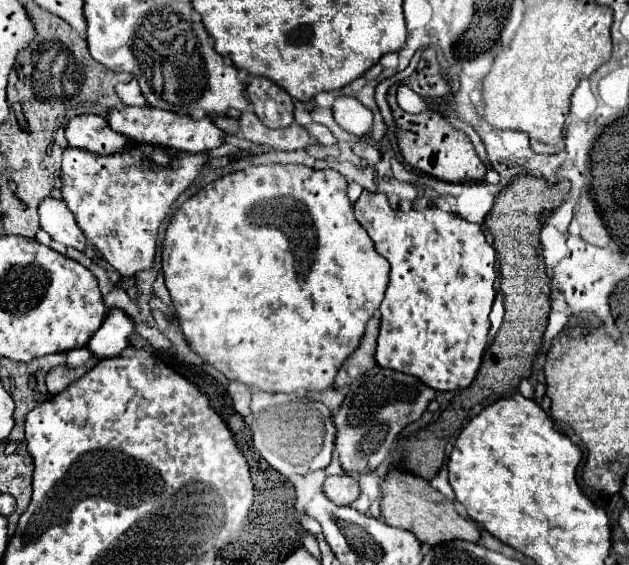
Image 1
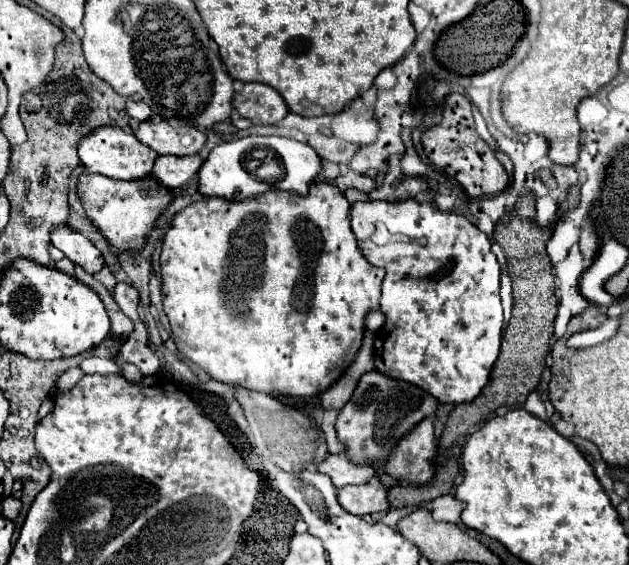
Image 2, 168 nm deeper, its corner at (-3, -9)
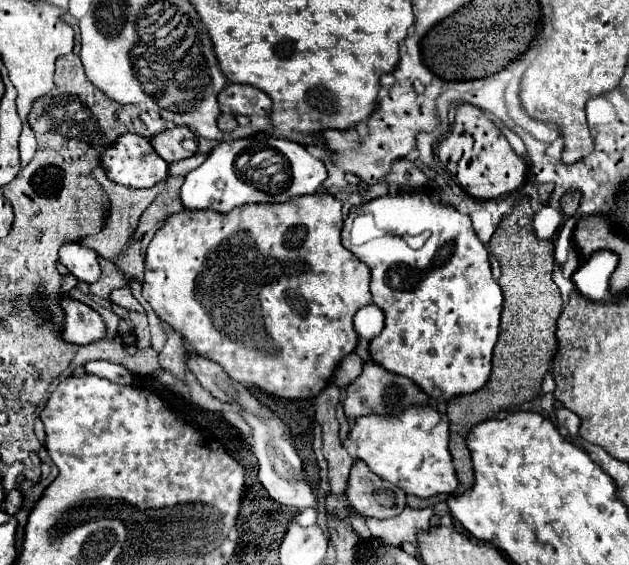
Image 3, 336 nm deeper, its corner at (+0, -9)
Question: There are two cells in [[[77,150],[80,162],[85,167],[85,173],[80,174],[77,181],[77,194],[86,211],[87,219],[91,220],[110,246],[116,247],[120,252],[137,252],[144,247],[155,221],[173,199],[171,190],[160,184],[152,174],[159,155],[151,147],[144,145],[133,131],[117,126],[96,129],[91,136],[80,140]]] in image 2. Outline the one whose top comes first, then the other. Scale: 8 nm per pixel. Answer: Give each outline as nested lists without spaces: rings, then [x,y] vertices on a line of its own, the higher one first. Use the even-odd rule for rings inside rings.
[[[117,126],[96,129],[91,136],[79,142],[78,156],[85,172],[104,175],[119,181],[137,181],[150,176],[159,155],[151,147],[144,145],[133,131]]]
[[[85,172],[80,174],[77,182],[77,194],[87,219],[91,220],[109,245],[116,247],[120,252],[137,252],[144,247],[155,221],[173,199],[171,190],[160,184],[153,174],[137,181],[119,181]]]

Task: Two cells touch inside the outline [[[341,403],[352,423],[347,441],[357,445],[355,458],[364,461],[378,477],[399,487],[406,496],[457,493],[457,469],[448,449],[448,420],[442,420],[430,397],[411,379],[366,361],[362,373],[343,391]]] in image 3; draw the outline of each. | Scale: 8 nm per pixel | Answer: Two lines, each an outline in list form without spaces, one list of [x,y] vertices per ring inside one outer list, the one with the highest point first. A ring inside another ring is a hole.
[[[372,360],[363,364],[362,373],[343,391],[342,405],[345,417],[352,423],[357,419],[374,414],[378,416],[396,416],[402,411],[416,406],[426,406],[432,401],[411,379],[387,371]]]
[[[435,405],[411,407],[396,416],[370,414],[351,425],[347,441],[357,445],[355,458],[364,461],[385,482],[399,487],[406,496],[428,498],[440,493],[457,493],[457,469],[448,449],[448,420],[442,420]]]

